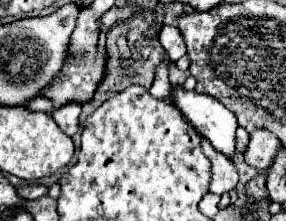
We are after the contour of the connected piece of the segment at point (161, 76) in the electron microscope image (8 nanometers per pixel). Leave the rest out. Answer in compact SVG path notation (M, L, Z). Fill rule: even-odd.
M162 63L158 67L158 71L156 71L156 79L154 79L152 87L150 87L150 93L154 97L160 97L160 99L170 101L170 89L172 87L170 87L170 81L168 81L168 69L166 69L166 63Z

